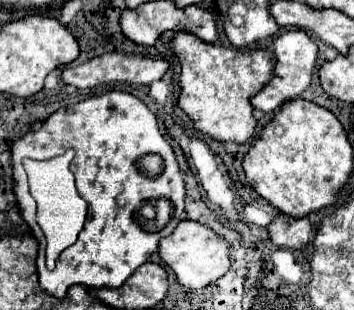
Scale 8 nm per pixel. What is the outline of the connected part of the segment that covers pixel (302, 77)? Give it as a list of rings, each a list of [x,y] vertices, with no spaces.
[[[289,30],[289,32],[281,34],[275,40],[275,56],[277,56],[275,76],[273,76],[273,80],[257,96],[251,98],[251,104],[257,110],[261,110],[261,112],[275,112],[285,102],[299,98],[299,94],[303,90],[307,90],[307,86],[311,84],[311,76],[313,76],[313,70],[317,66],[317,54],[319,54],[319,48],[307,36],[307,32],[303,32],[303,30]]]

